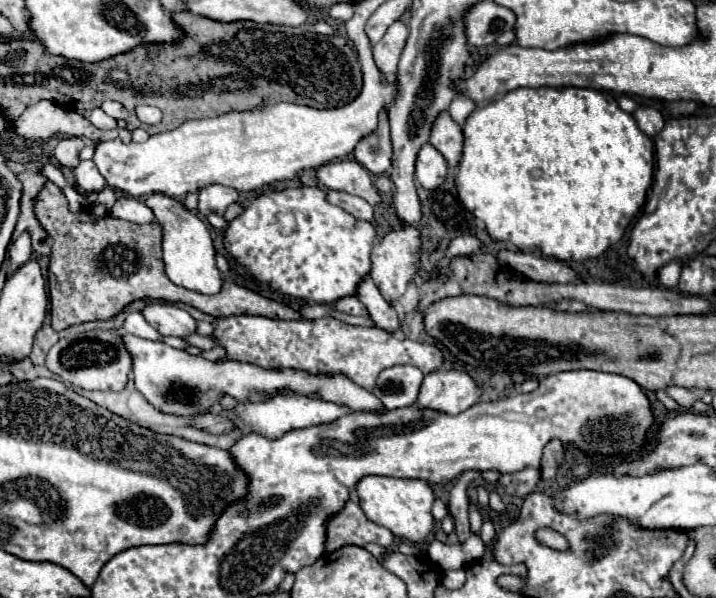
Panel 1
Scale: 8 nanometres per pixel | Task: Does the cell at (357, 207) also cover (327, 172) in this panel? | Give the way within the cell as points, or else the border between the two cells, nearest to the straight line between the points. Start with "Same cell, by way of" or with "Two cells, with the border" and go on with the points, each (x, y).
Two cells, with the border (327, 191), (336, 190), (337, 192), (347, 192), (347, 194), (359, 196), (360, 198), (366, 200), (368, 204), (371, 204), (374, 207)

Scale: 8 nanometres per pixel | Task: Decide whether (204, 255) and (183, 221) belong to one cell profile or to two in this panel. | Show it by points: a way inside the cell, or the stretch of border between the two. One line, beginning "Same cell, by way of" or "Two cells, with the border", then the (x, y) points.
Same cell, by way of (202, 246)

